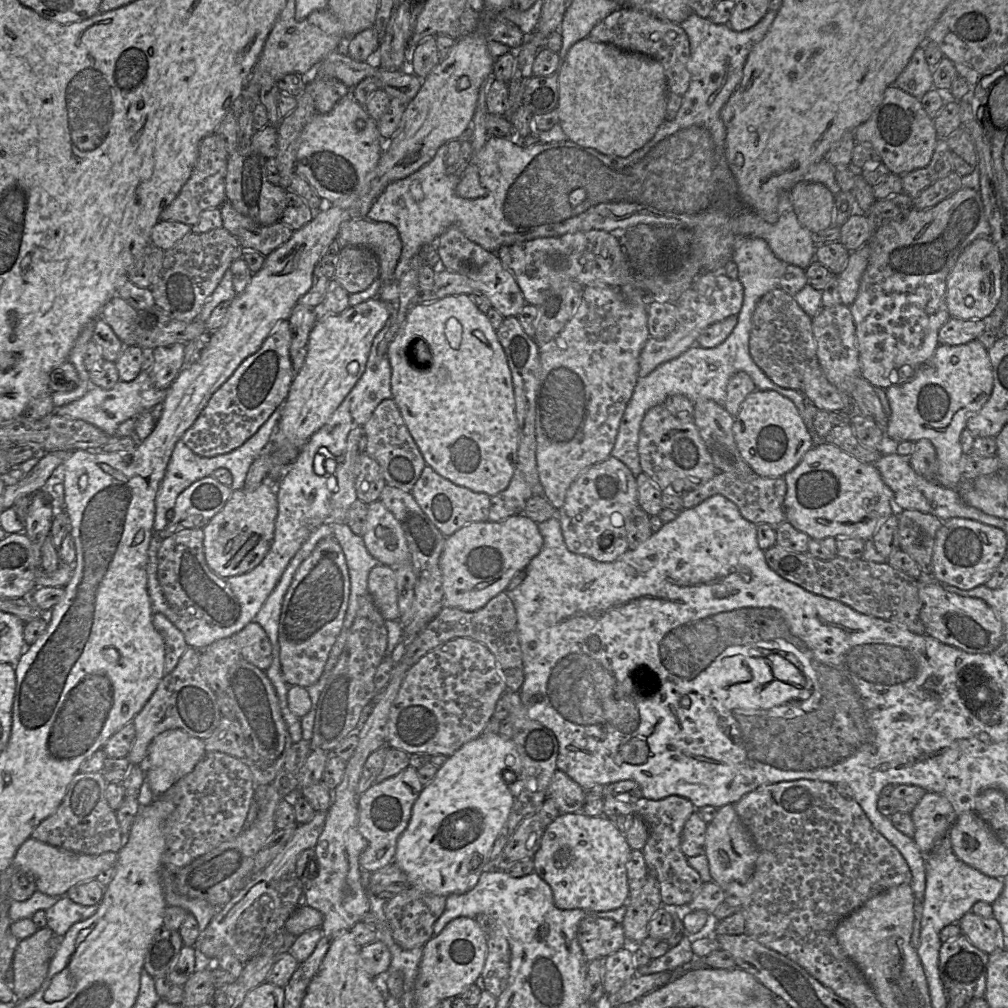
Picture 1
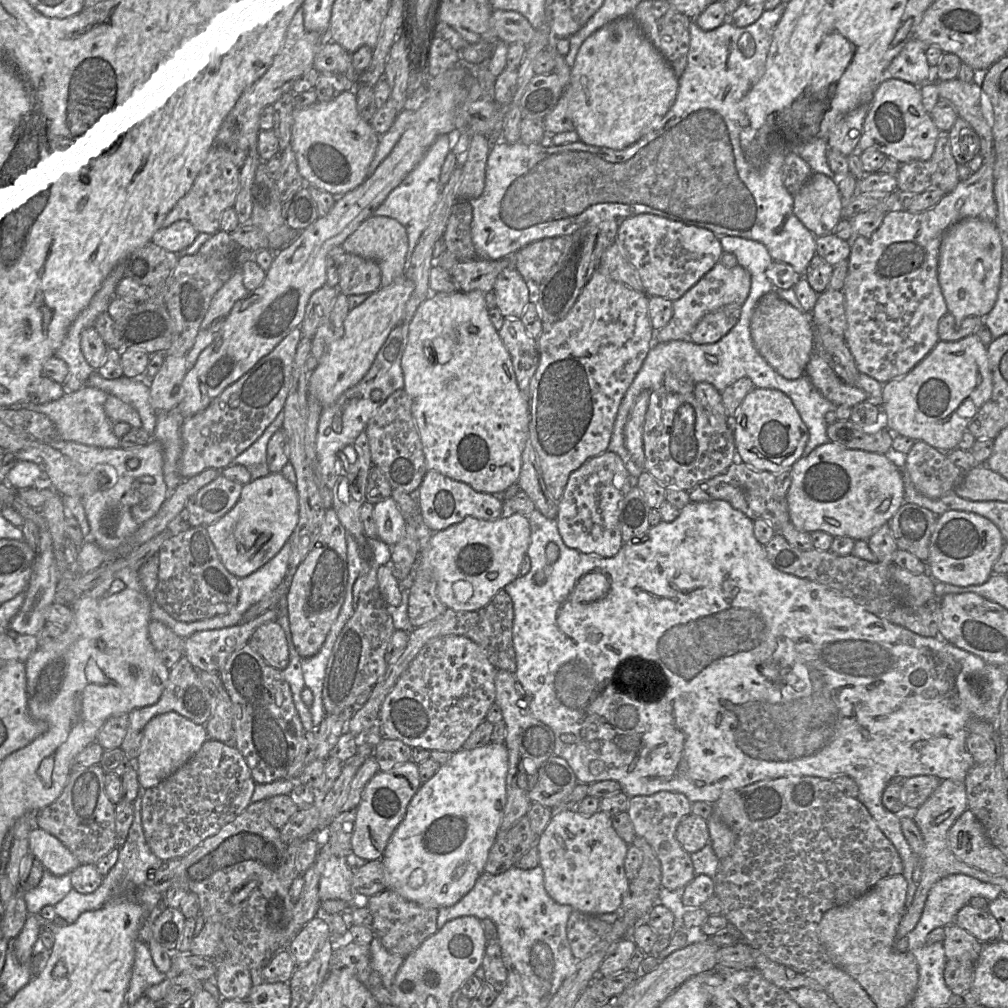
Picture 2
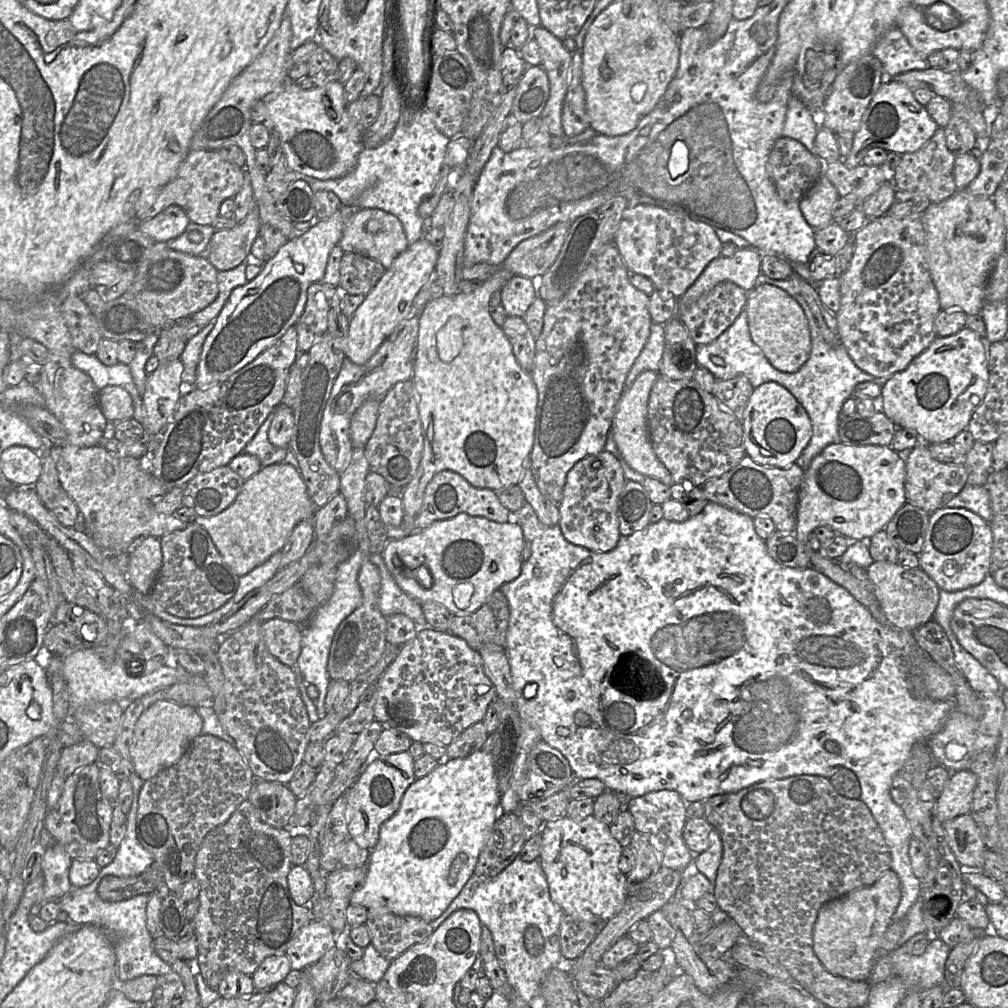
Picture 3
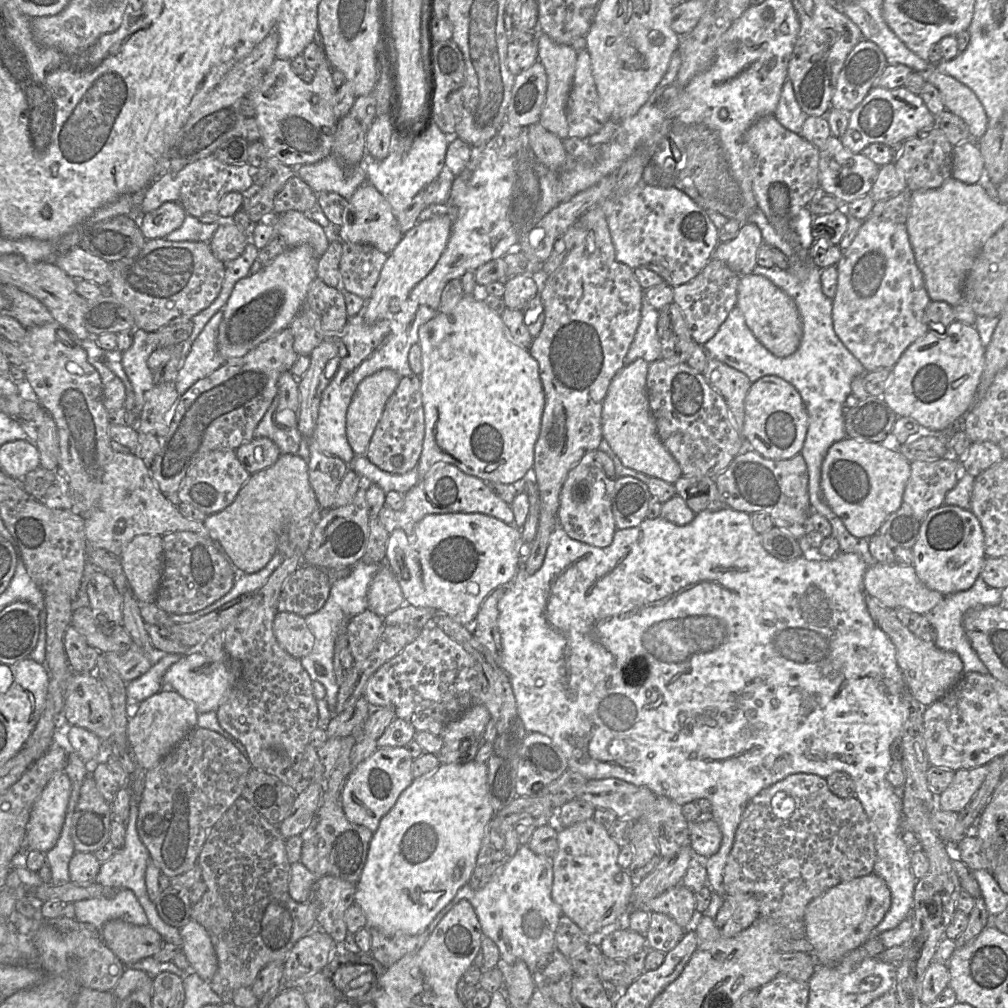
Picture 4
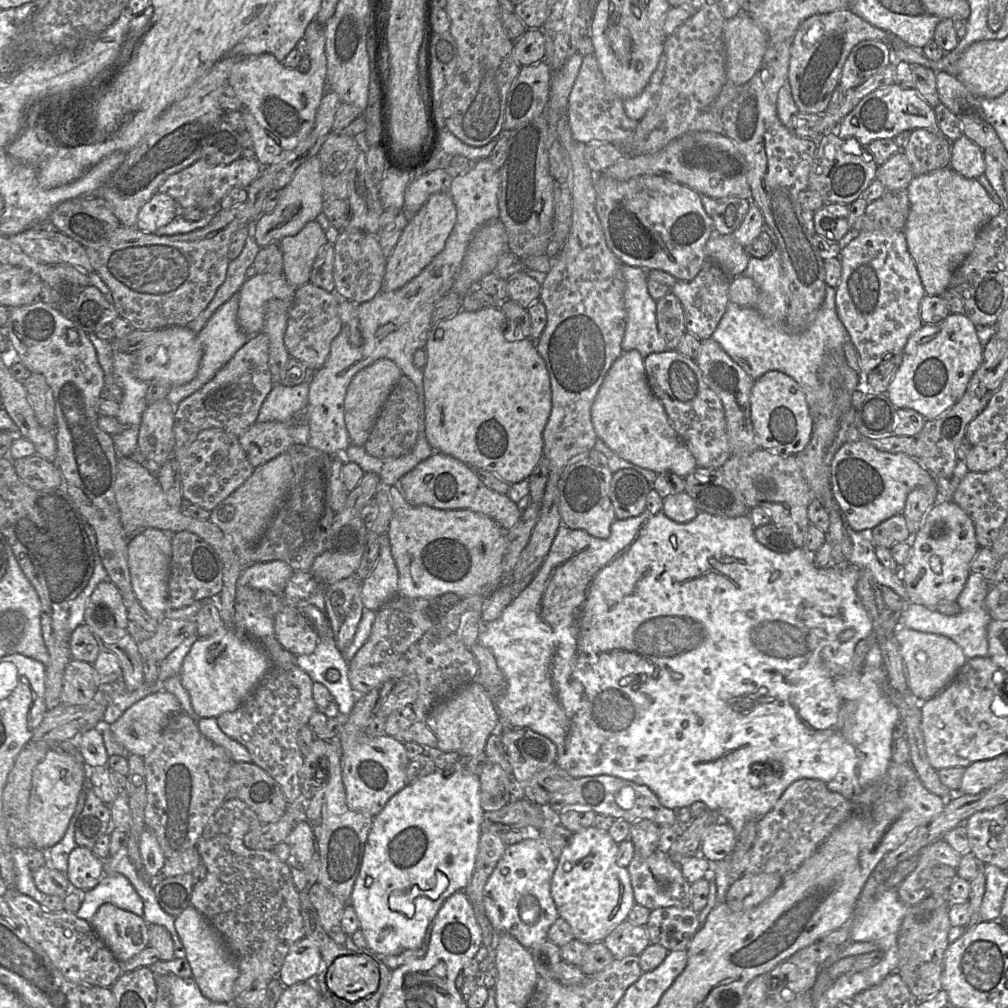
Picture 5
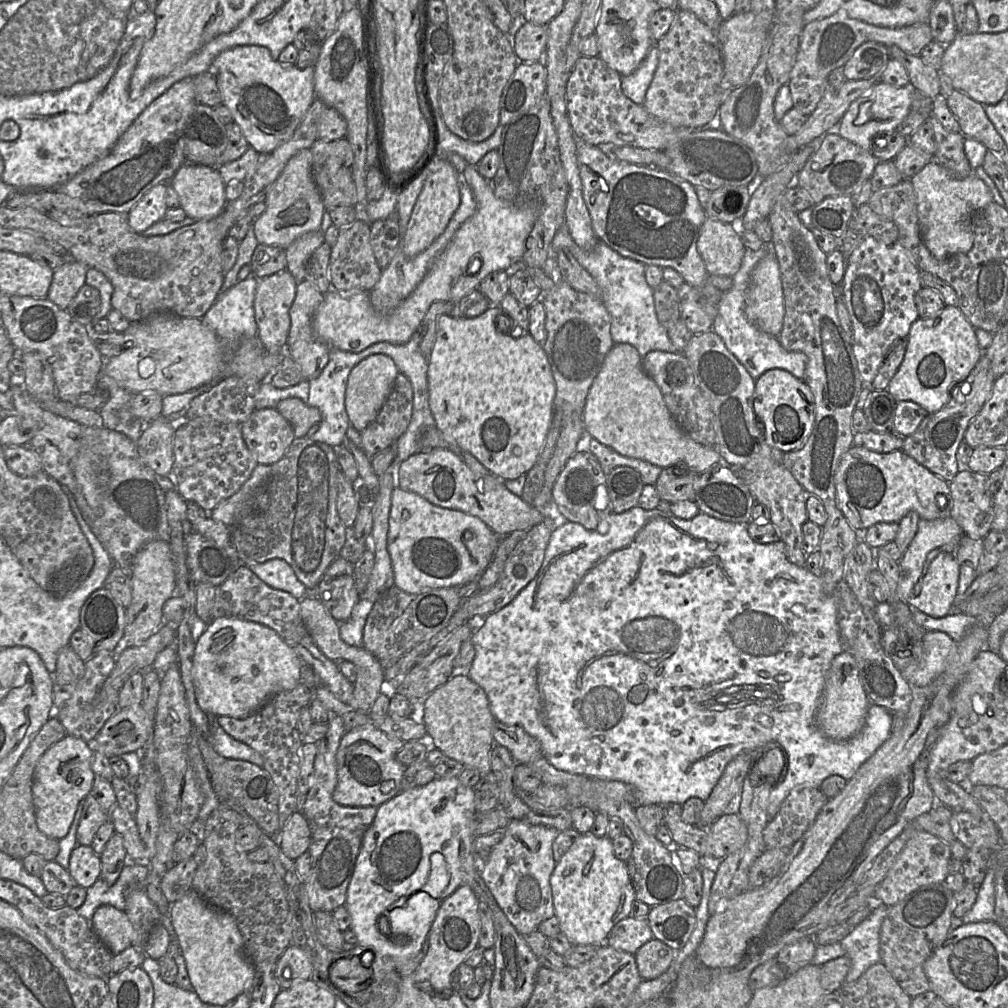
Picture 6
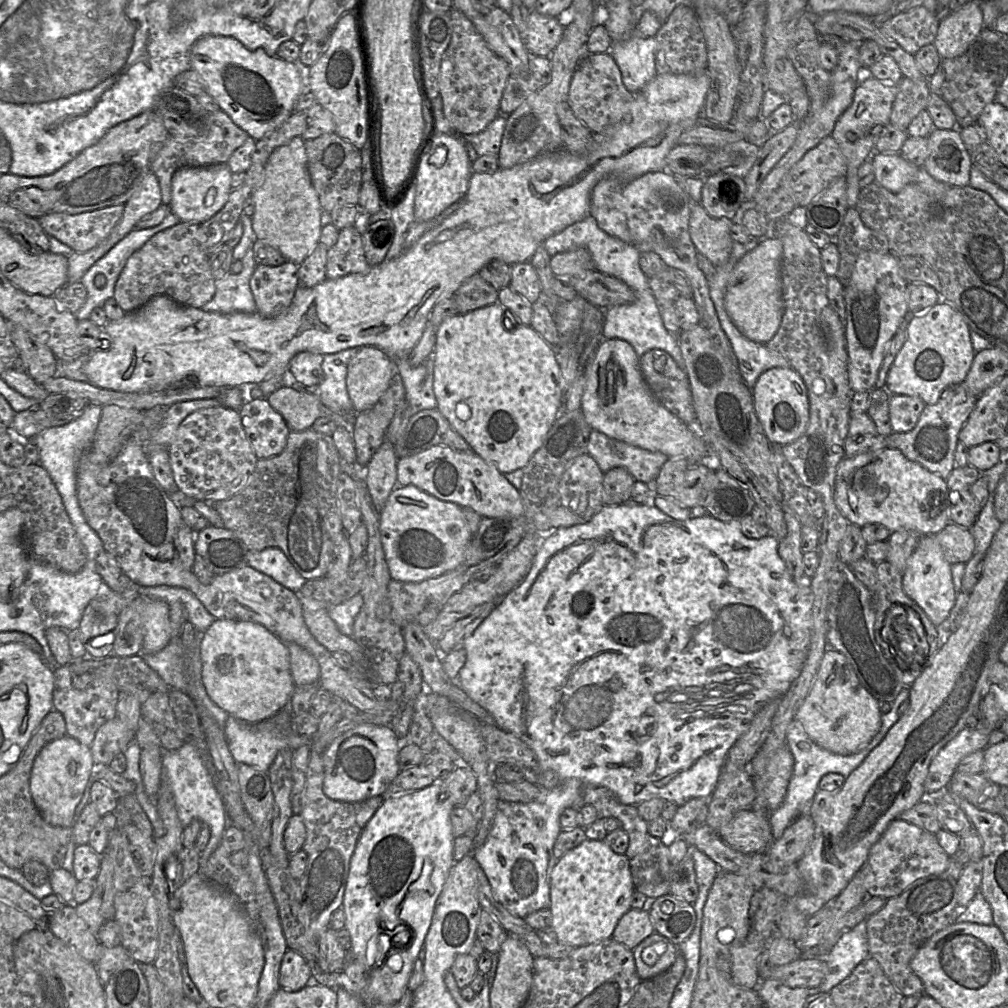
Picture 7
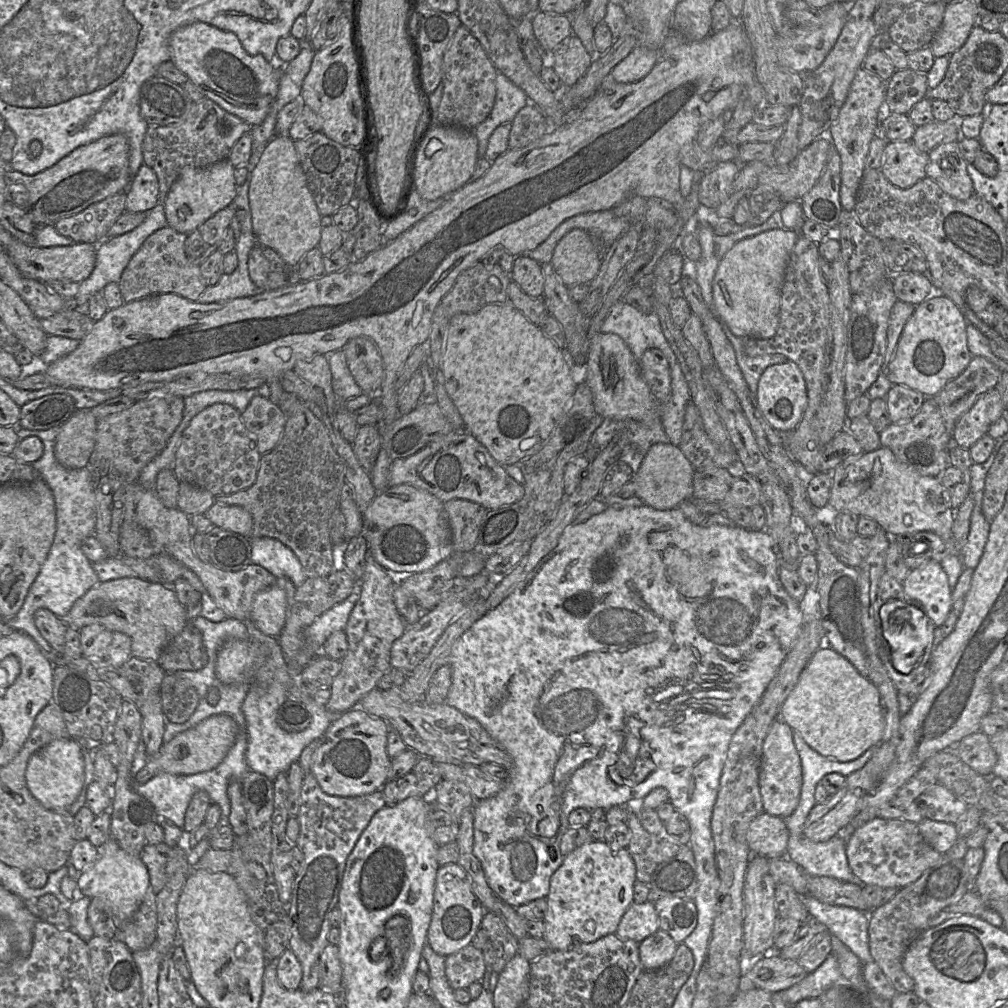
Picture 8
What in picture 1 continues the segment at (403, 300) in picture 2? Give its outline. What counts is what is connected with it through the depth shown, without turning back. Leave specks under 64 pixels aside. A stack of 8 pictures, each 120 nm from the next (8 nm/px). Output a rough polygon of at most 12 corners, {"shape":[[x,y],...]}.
{"shape":[[374,297],[316,322],[269,444],[278,485],[363,375]]}

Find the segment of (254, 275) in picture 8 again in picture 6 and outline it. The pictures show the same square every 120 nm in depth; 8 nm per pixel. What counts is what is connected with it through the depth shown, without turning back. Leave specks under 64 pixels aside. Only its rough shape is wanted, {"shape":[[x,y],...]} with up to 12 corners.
{"shape":[[287,269],[258,280],[257,339],[286,352],[297,281]]}

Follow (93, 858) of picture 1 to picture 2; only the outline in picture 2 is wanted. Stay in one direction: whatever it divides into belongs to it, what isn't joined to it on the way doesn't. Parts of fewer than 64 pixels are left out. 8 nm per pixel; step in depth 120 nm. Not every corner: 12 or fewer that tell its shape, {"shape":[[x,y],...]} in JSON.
{"shape":[[36,826],[29,852],[55,876],[81,864],[60,840]]}

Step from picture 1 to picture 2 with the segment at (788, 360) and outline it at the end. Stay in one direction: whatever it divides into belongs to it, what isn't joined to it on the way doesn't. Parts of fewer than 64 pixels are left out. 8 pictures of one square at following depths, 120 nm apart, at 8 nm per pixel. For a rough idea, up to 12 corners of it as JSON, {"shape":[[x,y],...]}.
{"shape":[[814,350],[805,374],[836,406],[852,408],[868,399],[845,384]]}

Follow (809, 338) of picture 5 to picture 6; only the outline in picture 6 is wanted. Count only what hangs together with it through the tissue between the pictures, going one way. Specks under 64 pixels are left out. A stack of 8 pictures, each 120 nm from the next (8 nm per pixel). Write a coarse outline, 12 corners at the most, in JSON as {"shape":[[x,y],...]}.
{"shape":[[772,243],[745,249],[712,330],[755,380],[773,368],[804,380],[806,355],[786,350],[745,314],[745,292]]}

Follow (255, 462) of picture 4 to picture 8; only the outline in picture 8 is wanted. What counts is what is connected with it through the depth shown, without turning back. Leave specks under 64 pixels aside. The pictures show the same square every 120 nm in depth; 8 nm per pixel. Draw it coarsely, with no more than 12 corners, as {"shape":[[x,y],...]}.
{"shape":[[258,394],[241,418],[261,455],[279,443],[287,420]]}

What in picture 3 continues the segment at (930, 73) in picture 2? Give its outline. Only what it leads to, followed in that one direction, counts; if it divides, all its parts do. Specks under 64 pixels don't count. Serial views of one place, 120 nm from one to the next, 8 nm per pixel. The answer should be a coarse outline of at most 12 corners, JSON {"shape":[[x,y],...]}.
{"shape":[[899,28],[872,53],[890,76],[926,70],[929,63]]}

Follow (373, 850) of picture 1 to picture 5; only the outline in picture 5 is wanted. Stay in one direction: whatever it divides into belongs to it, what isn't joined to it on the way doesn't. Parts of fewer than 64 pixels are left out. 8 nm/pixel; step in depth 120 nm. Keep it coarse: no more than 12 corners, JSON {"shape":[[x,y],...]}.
{"shape":[[360,735],[342,752],[349,809],[375,817],[408,784],[404,744]]}

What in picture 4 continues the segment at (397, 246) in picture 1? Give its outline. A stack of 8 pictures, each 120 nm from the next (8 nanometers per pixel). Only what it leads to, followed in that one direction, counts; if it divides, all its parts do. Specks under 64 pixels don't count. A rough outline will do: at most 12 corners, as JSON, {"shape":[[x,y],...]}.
{"shape":[[370,182],[348,200],[341,242],[390,254],[403,233]]}

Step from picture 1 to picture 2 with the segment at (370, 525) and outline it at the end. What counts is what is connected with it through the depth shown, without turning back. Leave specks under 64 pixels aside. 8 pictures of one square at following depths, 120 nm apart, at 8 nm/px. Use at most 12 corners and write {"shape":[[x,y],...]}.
{"shape":[[390,496],[373,510],[377,538],[393,547],[406,522]]}

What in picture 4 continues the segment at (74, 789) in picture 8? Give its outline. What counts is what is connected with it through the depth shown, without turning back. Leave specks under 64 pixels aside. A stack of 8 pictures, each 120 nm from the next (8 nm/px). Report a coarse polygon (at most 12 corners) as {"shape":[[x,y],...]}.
{"shape":[[64,771],[49,780],[26,828],[28,849],[46,853],[61,834],[71,794]]}

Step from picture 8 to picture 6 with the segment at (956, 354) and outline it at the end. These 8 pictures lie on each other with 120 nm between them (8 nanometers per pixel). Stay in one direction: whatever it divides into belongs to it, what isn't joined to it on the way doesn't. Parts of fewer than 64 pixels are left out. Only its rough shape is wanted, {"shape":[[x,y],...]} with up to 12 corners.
{"shape":[[957,306],[915,320],[887,390],[942,409],[984,353]]}

